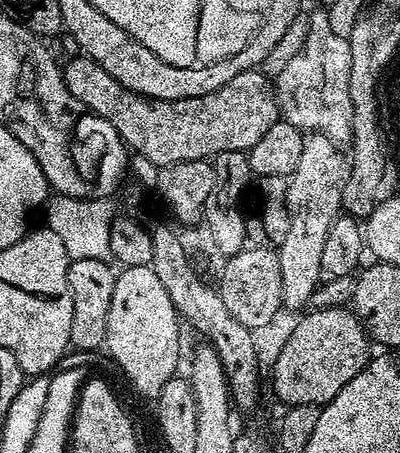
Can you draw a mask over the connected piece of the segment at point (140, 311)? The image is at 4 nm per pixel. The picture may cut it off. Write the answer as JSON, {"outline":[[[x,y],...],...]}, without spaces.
{"outline":[[[152,265],[143,267],[124,266],[117,273],[115,292],[111,294],[111,307],[107,311],[107,335],[104,348],[109,349],[113,361],[125,372],[129,385],[141,397],[155,399],[159,391],[172,377],[178,376],[177,364],[181,361],[181,326],[182,322],[175,307],[171,303],[171,297],[163,287],[162,280],[155,275]]]}

